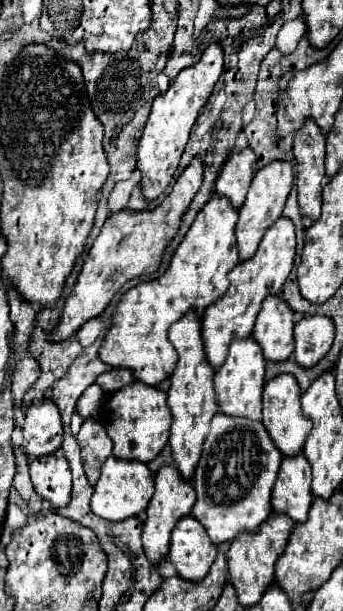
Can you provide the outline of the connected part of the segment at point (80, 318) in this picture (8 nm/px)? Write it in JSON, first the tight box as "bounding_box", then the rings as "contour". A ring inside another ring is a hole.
{"bounding_box":[48,157,202,343],"contour":[[[194,157],[192,163],[184,169],[184,173],[176,179],[168,197],[154,211],[136,213],[136,211],[122,209],[106,219],[106,223],[100,229],[100,235],[96,237],[96,241],[92,243],[92,247],[88,251],[88,257],[84,259],[84,265],[76,279],[76,285],[62,307],[58,325],[48,335],[50,341],[58,343],[64,339],[70,339],[88,319],[98,317],[106,309],[106,305],[110,303],[114,293],[126,281],[158,271],[164,251],[166,251],[168,243],[176,237],[176,233],[180,229],[180,221],[182,221],[186,209],[190,207],[194,193],[198,193],[200,185],[202,185],[202,161],[200,161],[200,157]]]}

